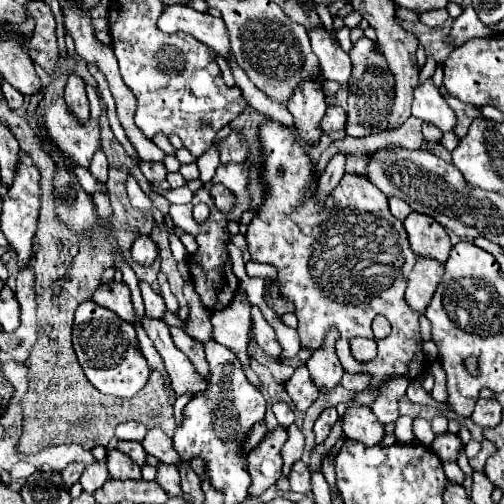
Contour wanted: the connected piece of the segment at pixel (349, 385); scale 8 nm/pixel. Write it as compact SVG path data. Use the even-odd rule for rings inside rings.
M345 373L345 375L343 375L343 387L345 387L345 389L363 391L363 389L367 389L367 383L369 383L369 375L363 375L363 373L359 373L359 375L349 375L349 373Z

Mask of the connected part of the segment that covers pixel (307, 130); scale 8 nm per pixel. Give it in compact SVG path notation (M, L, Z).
M311 77L301 81L291 93L287 101L287 109L295 117L295 127L299 129L301 137L309 143L317 143L321 135L319 121L323 119L325 109L327 109L321 83L313 81Z

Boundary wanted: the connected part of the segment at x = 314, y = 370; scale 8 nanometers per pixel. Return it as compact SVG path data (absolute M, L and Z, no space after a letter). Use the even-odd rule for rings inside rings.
M335 331L327 333L327 341L325 341L323 349L315 351L307 361L311 379L317 385L317 389L321 389L321 391L331 391L333 387L337 387L341 381L341 375L343 375L343 367L339 365L339 359L335 357L335 349L333 349L337 335L339 333L335 333Z

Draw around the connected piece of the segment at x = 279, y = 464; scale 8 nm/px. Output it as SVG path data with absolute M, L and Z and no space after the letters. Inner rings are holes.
M277 427L273 431L269 431L263 441L251 449L251 457L247 459L249 469L251 469L251 497L261 495L267 487L275 485L275 481L281 477L281 469L283 469L283 455L281 449L287 441L287 429L285 427Z

